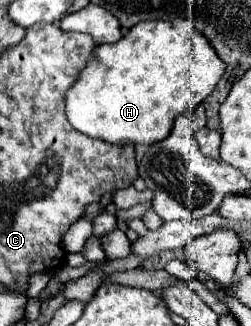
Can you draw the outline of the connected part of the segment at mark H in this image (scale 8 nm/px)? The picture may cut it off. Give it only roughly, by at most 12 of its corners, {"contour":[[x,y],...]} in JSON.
{"contour":[[189,20],[135,24],[65,94],[73,128],[155,144],[225,64]]}

